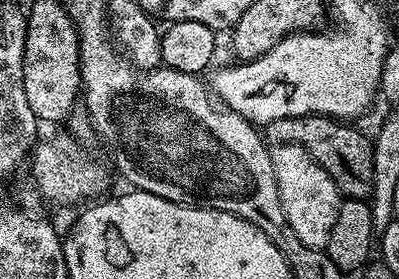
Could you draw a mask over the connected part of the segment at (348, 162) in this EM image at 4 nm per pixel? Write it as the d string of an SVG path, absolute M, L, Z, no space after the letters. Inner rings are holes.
M288 117L264 126L263 136L269 143L303 147L331 175L342 198L363 201L372 195L374 142L351 126L331 117Z

